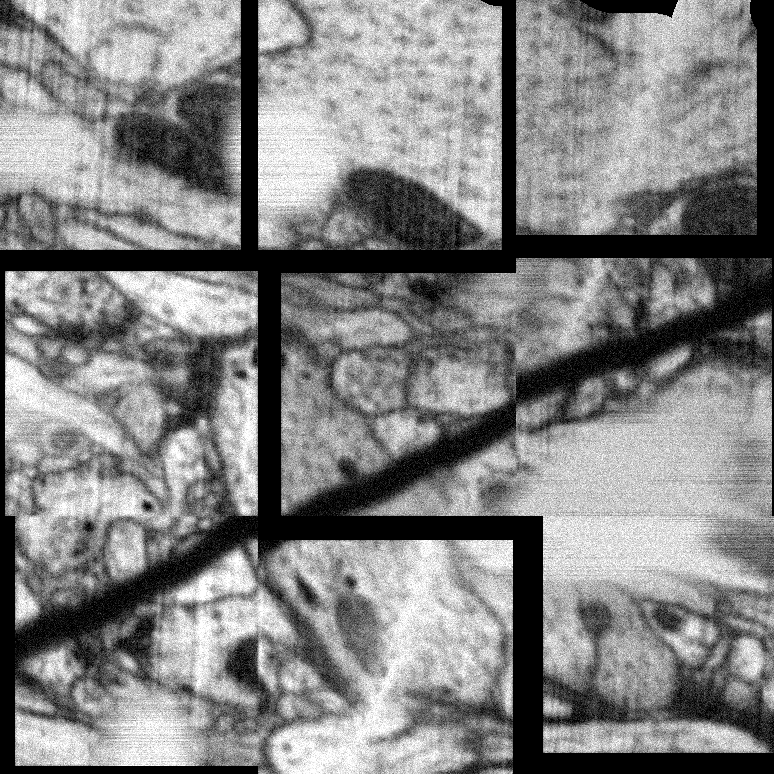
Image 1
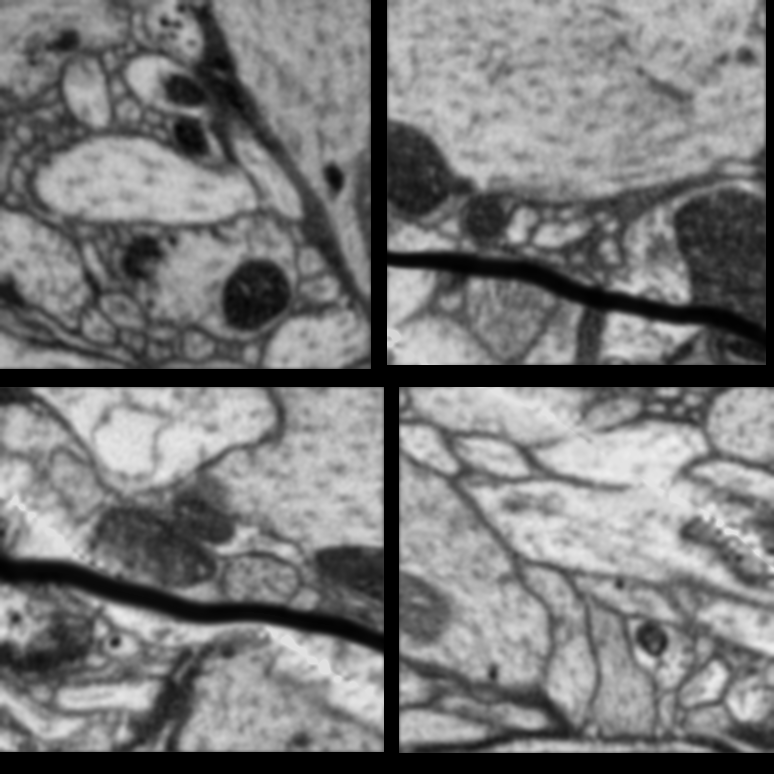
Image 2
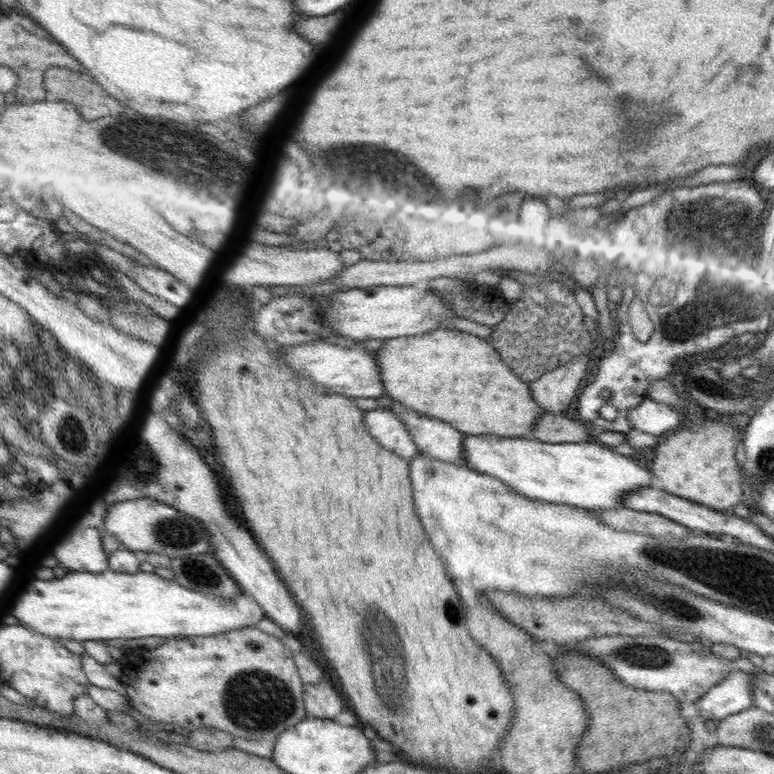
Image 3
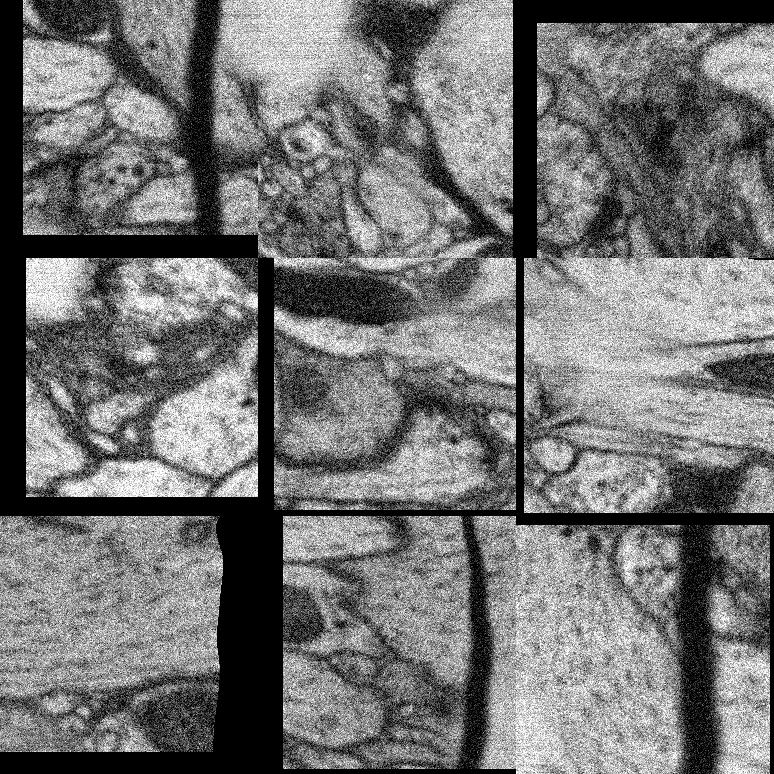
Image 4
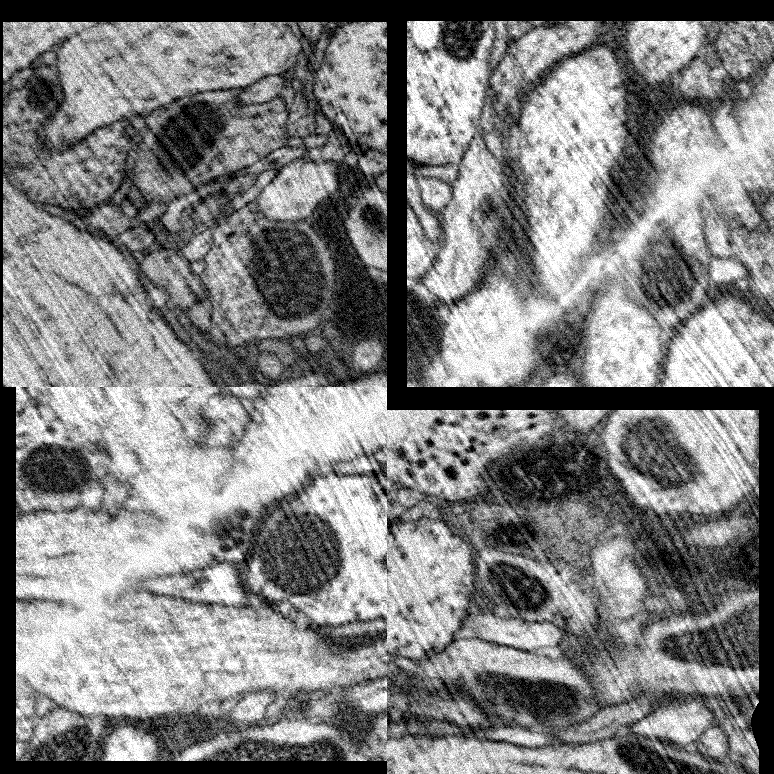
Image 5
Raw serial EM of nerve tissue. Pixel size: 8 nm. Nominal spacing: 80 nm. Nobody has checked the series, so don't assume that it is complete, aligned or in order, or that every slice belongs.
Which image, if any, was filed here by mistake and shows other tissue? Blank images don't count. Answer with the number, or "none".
5

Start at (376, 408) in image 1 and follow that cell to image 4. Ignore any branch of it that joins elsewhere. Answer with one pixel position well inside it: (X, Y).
(662, 572)

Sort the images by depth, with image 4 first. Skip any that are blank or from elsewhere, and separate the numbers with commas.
4, 1, 2, 3

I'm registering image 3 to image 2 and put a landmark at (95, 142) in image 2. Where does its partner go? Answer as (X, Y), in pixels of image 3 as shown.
(89, 579)

